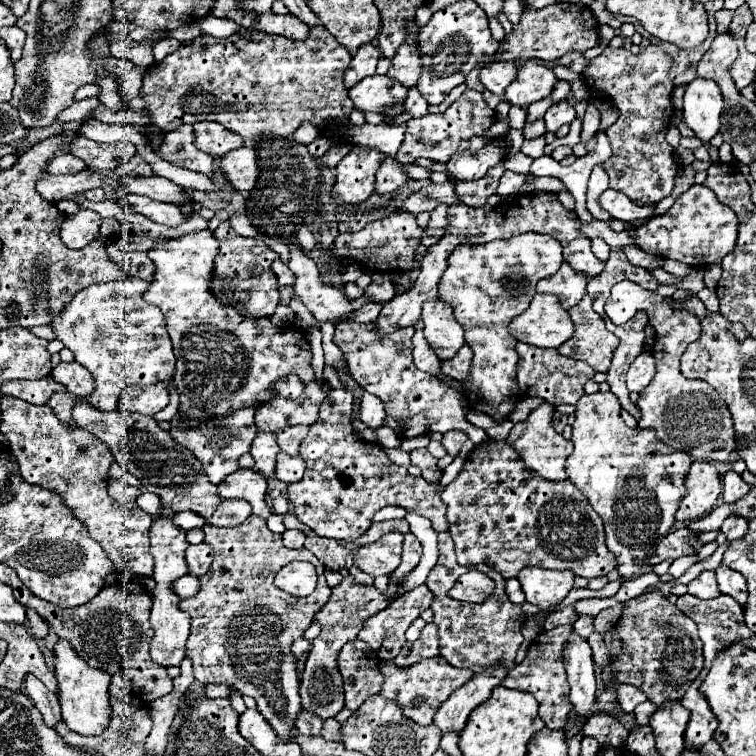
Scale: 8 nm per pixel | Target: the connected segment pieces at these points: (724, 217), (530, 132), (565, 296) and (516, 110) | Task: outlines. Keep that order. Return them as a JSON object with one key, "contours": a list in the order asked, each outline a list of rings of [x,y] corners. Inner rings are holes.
{"contours":[[[[705,185],[689,187],[685,193],[681,193],[675,199],[673,207],[665,215],[651,217],[641,227],[637,227],[637,231],[633,235],[629,235],[625,231],[615,233],[615,231],[611,231],[607,221],[599,221],[599,219],[593,219],[591,223],[581,223],[577,219],[577,223],[579,223],[581,233],[589,239],[601,237],[611,247],[639,245],[647,253],[653,253],[653,255],[659,255],[665,259],[679,259],[679,261],[687,263],[689,267],[707,267],[707,265],[721,263],[723,257],[733,251],[733,245],[737,243],[737,229],[739,229],[739,221],[737,221],[735,213],[727,205],[721,205],[721,201],[717,201],[715,193],[711,193],[709,187],[705,187]]],[[[543,119],[541,121],[535,121],[533,125],[529,125],[527,129],[523,129],[523,135],[527,137],[527,139],[537,139],[537,137],[541,137],[541,135],[545,135],[545,123],[543,123]]],[[[563,263],[555,275],[545,277],[537,283],[537,293],[553,293],[559,297],[563,309],[569,309],[583,299],[583,295],[587,293],[585,287],[587,277],[571,269],[569,263]]],[[[511,107],[507,115],[507,123],[511,129],[523,129],[527,117],[527,107]]]]}

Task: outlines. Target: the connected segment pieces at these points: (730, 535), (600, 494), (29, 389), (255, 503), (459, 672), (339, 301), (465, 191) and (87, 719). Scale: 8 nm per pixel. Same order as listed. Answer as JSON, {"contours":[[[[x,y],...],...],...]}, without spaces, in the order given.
{"contours":[[[[731,515],[725,519],[721,531],[725,533],[727,541],[733,541],[733,539],[741,539],[745,533],[747,533],[747,521],[737,517],[737,515]]],[[[607,391],[583,395],[575,405],[573,453],[567,457],[569,481],[589,499],[605,523],[607,549],[615,555],[621,581],[633,579],[645,565],[649,551],[669,533],[675,511],[685,497],[683,479],[691,457],[665,445],[655,429],[629,429],[621,419],[617,397]]],[[[41,377],[37,381],[7,381],[1,385],[1,395],[19,397],[31,405],[47,405],[49,397],[57,391],[65,391],[63,385],[57,385],[53,377]]],[[[237,469],[217,487],[221,499],[243,499],[253,507],[253,513],[261,519],[269,519],[273,509],[265,503],[267,481],[253,469]]],[[[439,655],[419,661],[417,665],[411,665],[409,669],[399,669],[397,665],[393,665],[393,661],[379,661],[379,669],[385,677],[383,687],[381,687],[381,695],[385,699],[397,701],[397,705],[401,705],[405,717],[413,719],[421,727],[429,727],[433,723],[433,715],[437,713],[437,709],[441,707],[445,697],[449,697],[455,689],[459,689],[461,685],[471,681],[475,675],[469,669],[459,669],[459,667],[449,665]]],[[[283,241],[289,247],[289,269],[295,273],[295,293],[317,321],[343,321],[353,313],[349,299],[335,285],[325,285],[317,263],[297,241]]],[[[495,165],[493,169],[487,171],[487,175],[485,175],[481,181],[459,183],[459,185],[457,185],[457,195],[459,195],[459,199],[461,199],[463,203],[471,205],[471,207],[483,207],[483,205],[485,205],[485,199],[495,193],[503,171],[505,171],[505,169],[501,169],[501,165]]],[[[59,639],[53,647],[53,657],[55,657],[55,677],[59,683],[59,701],[61,701],[61,715],[67,723],[67,727],[75,733],[81,735],[99,735],[111,717],[111,707],[109,707],[109,681],[111,675],[93,669],[87,665],[85,659],[81,659],[73,645],[69,641]]]]}

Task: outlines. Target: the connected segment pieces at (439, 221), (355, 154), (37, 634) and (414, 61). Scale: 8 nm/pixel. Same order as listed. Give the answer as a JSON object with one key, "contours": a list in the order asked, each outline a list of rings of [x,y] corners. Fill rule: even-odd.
{"contours":[[[[437,205],[435,211],[431,213],[431,221],[429,221],[429,225],[427,225],[427,229],[425,229],[425,235],[423,235],[423,239],[421,239],[421,243],[423,243],[425,247],[435,245],[435,243],[445,235],[445,229],[449,227],[447,209],[449,209],[447,205]]],[[[355,145],[337,165],[337,181],[333,185],[333,199],[339,205],[363,203],[375,187],[375,173],[381,165],[383,153]]],[[[27,611],[27,619],[29,619],[29,631],[35,639],[45,639],[47,637],[47,631],[49,631],[49,625],[35,613],[35,611]]],[[[403,43],[391,63],[393,65],[387,71],[387,77],[399,81],[405,87],[413,87],[417,83],[419,73],[421,73],[421,59],[415,45]]]]}

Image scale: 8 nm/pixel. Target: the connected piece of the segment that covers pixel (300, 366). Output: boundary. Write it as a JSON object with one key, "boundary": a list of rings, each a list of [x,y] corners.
{"boundary":[[[211,231],[189,233],[177,239],[171,239],[163,245],[157,245],[149,251],[149,257],[157,265],[155,279],[145,291],[143,299],[151,305],[157,305],[167,319],[169,337],[173,341],[173,353],[177,357],[177,373],[173,377],[177,395],[179,395],[179,425],[181,429],[193,429],[199,421],[209,421],[213,417],[223,417],[247,405],[261,405],[273,397],[273,385],[277,379],[287,375],[297,375],[307,385],[313,381],[311,367],[311,347],[303,331],[291,327],[277,327],[269,317],[249,319],[237,313],[237,305],[221,305],[215,293],[209,289],[213,281],[213,261],[217,257],[217,239]]]}

